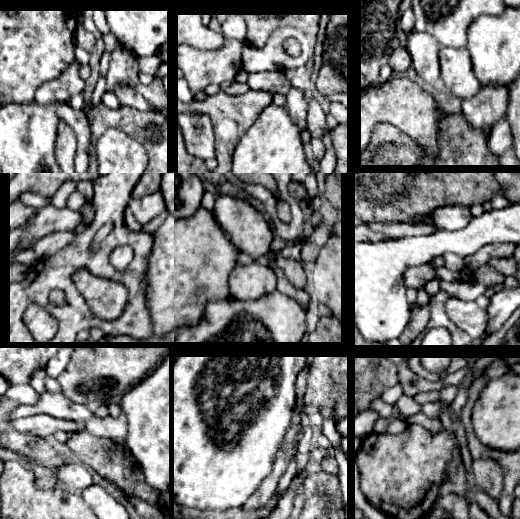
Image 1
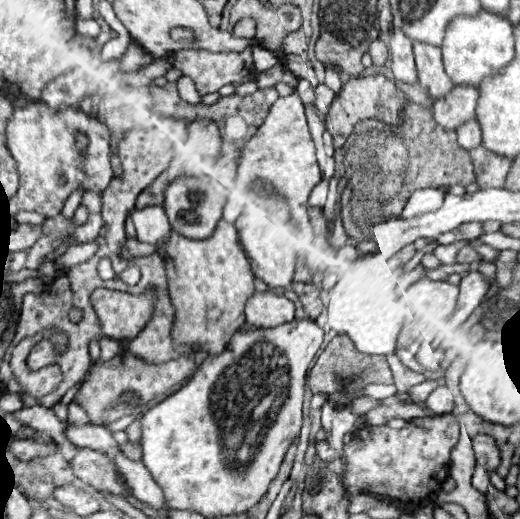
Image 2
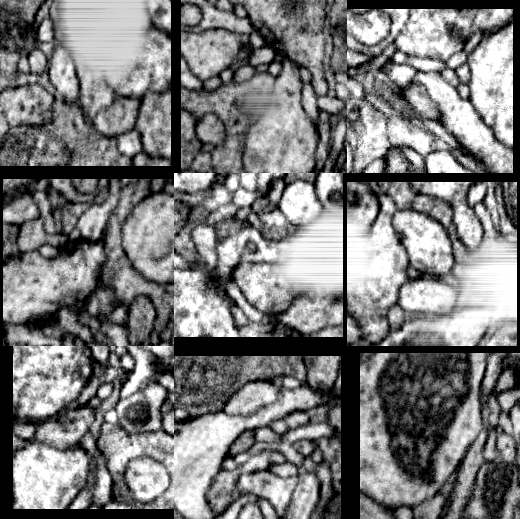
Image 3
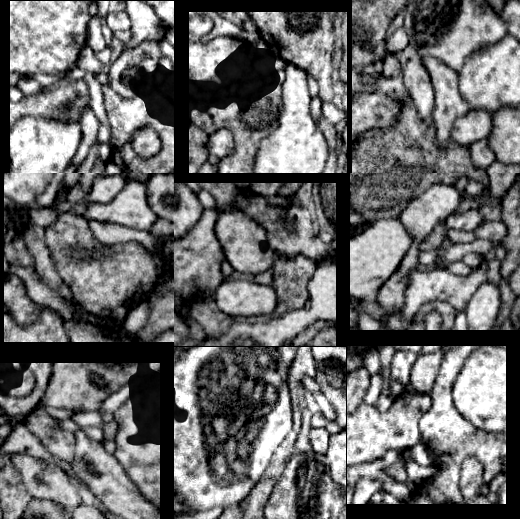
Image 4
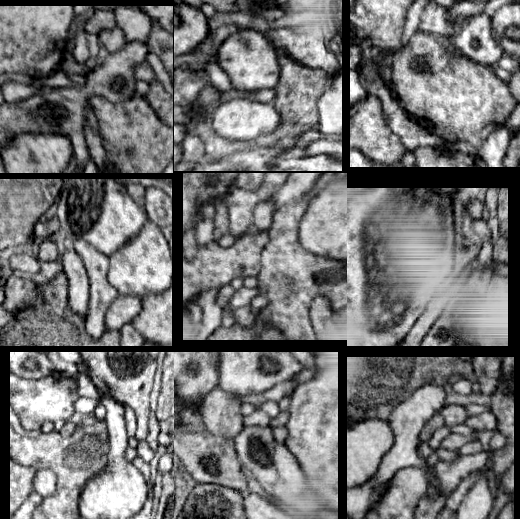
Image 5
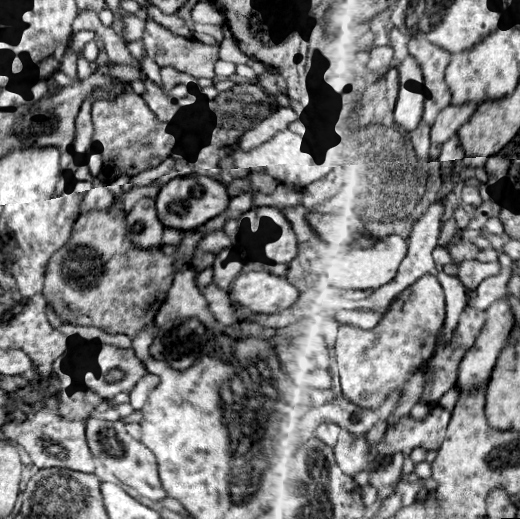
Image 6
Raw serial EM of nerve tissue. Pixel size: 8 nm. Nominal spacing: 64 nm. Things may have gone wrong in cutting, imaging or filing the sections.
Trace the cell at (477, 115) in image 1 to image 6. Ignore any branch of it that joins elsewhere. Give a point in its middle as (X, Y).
(450, 121)

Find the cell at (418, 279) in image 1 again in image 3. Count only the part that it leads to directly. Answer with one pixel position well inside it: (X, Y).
(246, 441)

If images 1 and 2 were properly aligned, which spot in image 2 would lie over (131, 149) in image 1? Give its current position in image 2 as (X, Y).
(151, 150)

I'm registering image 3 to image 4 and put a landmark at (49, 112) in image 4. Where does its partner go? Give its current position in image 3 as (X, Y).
(52, 448)

